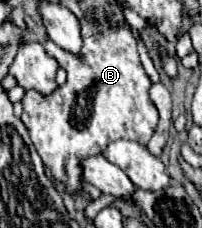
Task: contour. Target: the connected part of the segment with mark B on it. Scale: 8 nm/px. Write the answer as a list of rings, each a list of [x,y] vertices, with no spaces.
[[[81,18],[83,60],[55,46],[49,38],[45,50],[67,70],[67,82],[49,96],[29,90],[23,98],[21,120],[29,128],[31,142],[41,156],[51,180],[59,180],[69,194],[83,192],[81,160],[103,154],[119,138],[147,144],[157,126],[157,108],[149,100],[151,82],[137,52],[137,40],[127,26],[115,28],[109,22],[95,26]]]

